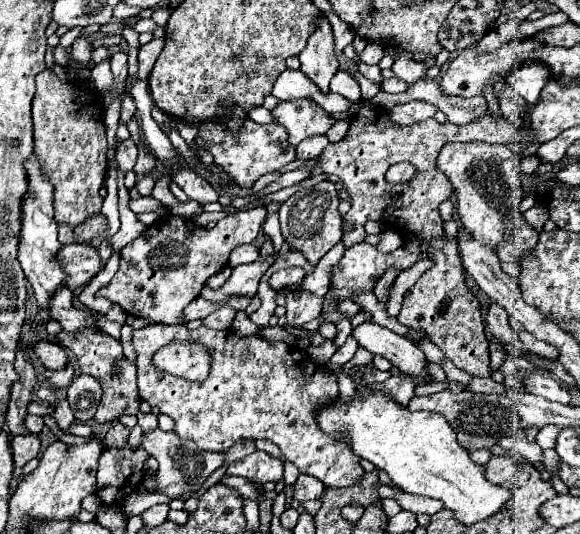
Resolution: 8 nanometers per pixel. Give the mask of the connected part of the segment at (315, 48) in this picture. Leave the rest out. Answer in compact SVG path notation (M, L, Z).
M322 17L318 29L310 35L306 47L300 53L302 73L322 91L330 91L330 79L338 71L338 61L334 57L334 37L330 31L330 23Z

